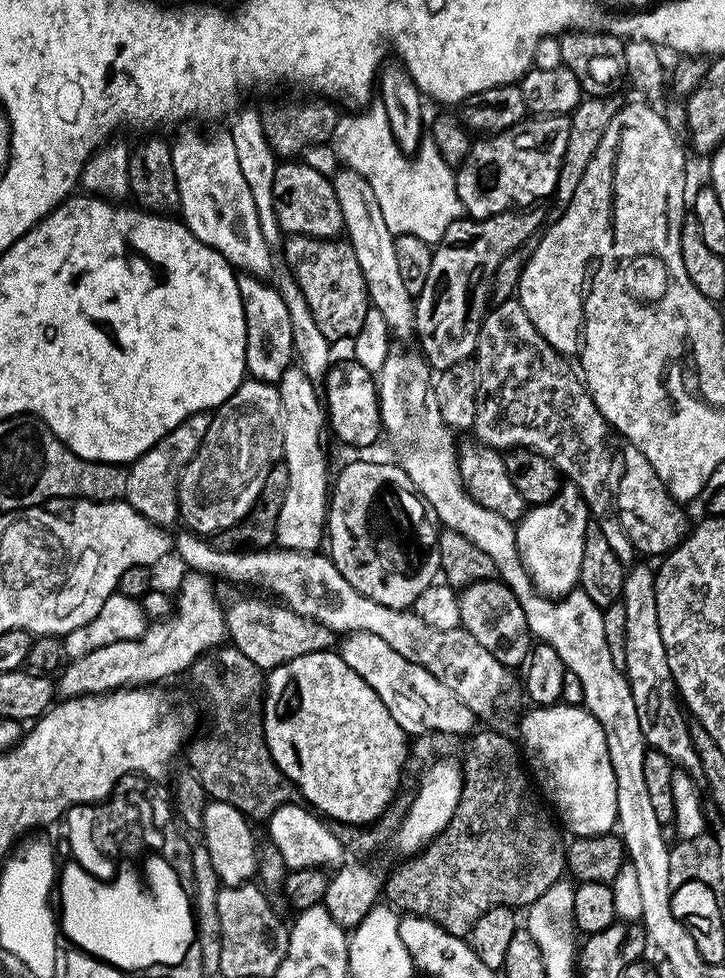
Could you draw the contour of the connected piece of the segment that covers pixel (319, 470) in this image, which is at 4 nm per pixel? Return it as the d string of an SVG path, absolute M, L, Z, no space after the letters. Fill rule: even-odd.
M299 366L288 368L278 387L284 411L282 467L290 474L290 486L286 486L286 502L282 502L282 514L278 514L276 544L292 552L315 552L326 540L330 501L328 452L324 449L326 408L317 381L308 377Z

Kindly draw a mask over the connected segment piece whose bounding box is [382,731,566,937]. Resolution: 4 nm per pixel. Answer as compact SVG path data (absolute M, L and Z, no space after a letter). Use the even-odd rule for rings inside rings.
M478 732L471 737L472 749L468 752L466 763L464 798L460 800L451 823L427 848L405 859L408 860L405 864L398 865L382 888L387 903L401 913L421 916L442 926L442 930L462 937L472 933L478 918L482 918L486 910L527 909L538 898L542 898L550 886L557 884L566 872L566 840L560 837L561 829L553 813L534 787L533 777L522 759L517 741L500 732Z

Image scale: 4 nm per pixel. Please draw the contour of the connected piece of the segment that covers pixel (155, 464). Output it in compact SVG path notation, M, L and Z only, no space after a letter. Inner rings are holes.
M199 412L190 418L186 418L174 430L160 439L146 454L142 454L137 460L132 461L128 468L126 478L126 494L124 500L142 518L154 522L159 528L171 529L172 523L180 520L180 503L178 502L178 486L180 485L180 475L184 473L184 467L196 456L196 451L202 446L206 438L206 430L210 430L212 412Z

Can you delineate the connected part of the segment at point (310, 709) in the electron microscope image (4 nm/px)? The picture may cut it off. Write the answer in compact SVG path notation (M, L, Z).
M339 651L302 654L302 658L294 658L267 673L264 689L266 746L282 774L291 778L299 795L304 795L309 800L307 803L329 821L367 826L389 811L391 804L388 803L400 788L400 775L408 760L408 740L409 733L394 722L394 714L386 710L382 698L346 666Z

